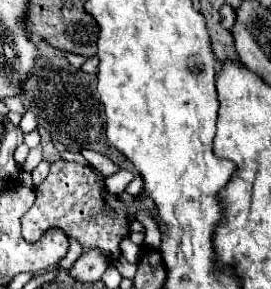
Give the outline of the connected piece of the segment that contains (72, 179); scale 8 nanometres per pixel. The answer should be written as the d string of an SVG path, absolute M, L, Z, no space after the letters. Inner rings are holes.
M59 160L59 162L51 164L49 176L37 188L35 204L29 208L29 212L21 220L23 236L29 242L39 240L47 228L57 226L67 236L77 238L83 244L83 250L95 246L95 248L103 250L111 260L115 260L121 254L119 240L123 236L129 236L129 220L135 218L137 206L147 208L153 214L153 218L157 220L153 202L149 198L145 198L143 202L135 200L133 206L125 206L117 196L107 192L105 184L101 180L97 180L97 176L91 172L91 168L75 164L75 162Z

